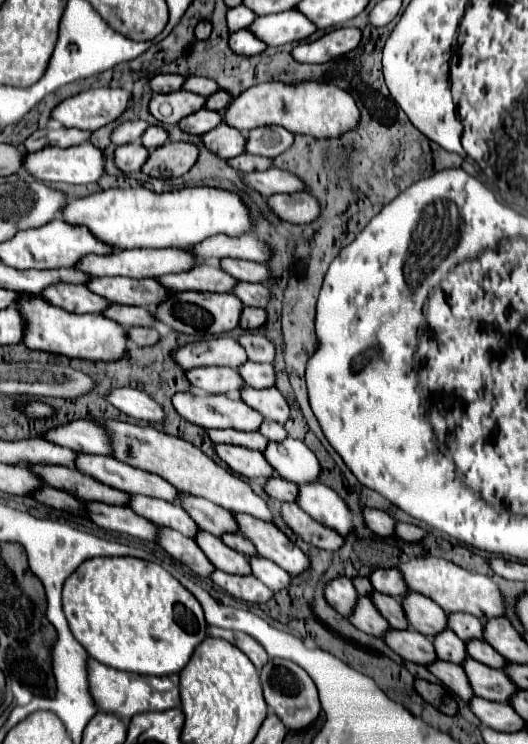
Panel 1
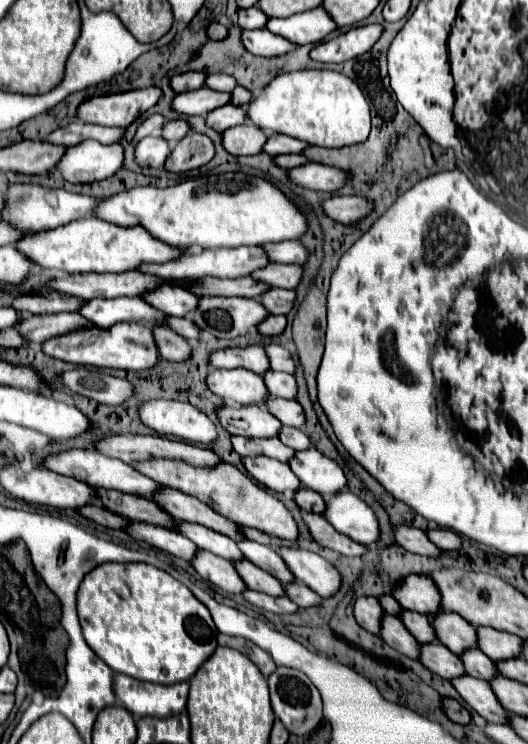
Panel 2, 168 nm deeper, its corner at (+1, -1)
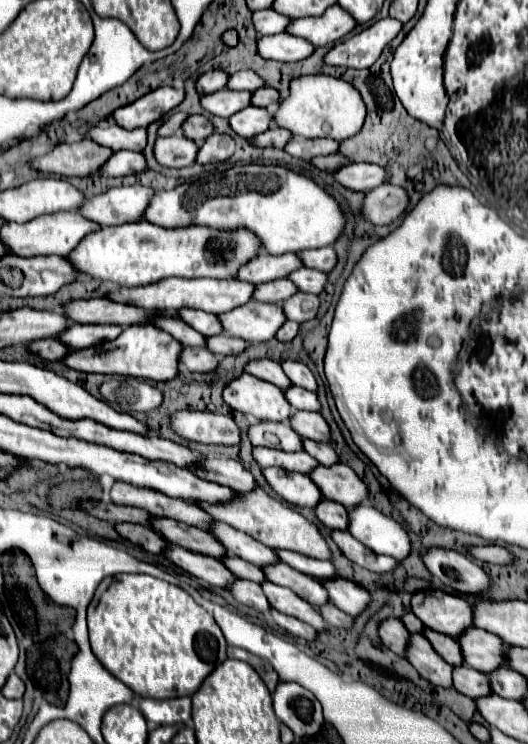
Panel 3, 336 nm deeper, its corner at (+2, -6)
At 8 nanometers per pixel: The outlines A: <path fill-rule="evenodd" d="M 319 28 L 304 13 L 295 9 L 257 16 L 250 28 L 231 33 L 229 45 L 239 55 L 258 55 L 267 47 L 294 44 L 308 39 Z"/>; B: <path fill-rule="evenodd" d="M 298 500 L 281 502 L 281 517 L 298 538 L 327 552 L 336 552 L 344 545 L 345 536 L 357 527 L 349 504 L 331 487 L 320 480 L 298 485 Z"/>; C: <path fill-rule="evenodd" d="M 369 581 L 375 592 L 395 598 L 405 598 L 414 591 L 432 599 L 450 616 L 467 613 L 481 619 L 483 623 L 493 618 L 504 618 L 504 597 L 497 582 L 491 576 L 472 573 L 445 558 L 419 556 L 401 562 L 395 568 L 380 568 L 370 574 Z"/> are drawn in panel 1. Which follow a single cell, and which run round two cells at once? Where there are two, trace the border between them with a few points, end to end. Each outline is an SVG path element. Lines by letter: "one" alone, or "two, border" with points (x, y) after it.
A: two, border (248, 30), (251, 30), (268, 46)
B: two, border (295, 501), (312, 517), (332, 527), (344, 536)
C: two, border (396, 567), (404, 576), (409, 590)

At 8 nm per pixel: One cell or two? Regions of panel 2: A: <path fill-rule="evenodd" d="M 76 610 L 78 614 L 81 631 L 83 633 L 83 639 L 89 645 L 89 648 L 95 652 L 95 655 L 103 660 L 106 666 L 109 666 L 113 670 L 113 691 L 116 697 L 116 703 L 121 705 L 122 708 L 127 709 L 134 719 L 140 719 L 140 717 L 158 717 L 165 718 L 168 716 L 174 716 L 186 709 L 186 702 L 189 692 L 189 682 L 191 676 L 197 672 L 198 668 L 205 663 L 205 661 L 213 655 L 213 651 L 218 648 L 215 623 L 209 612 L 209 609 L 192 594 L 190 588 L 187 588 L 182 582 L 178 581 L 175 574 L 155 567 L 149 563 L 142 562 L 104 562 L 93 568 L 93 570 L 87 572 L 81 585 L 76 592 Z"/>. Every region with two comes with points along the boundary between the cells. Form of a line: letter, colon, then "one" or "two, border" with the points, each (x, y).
A: two, border (114, 673), (119, 671), (136, 679), (162, 684), (181, 680), (187, 681)

